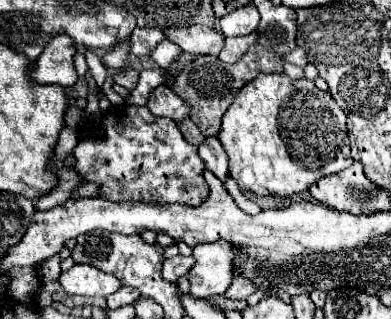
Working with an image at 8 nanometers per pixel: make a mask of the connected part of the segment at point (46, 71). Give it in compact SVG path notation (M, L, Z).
M55 36L41 52L41 56L31 62L29 78L37 84L57 84L57 86L73 86L77 80L77 72L73 66L73 40L69 36Z

